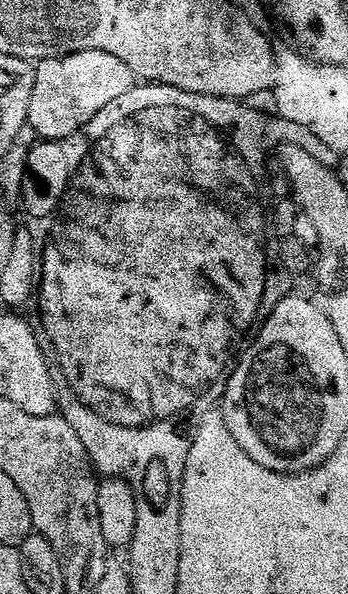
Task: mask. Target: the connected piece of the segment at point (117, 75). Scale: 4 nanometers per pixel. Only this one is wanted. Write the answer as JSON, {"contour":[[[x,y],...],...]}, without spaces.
{"contour":[[[77,53],[63,59],[45,59],[34,68],[35,84],[27,106],[27,123],[43,141],[67,141],[78,136],[86,123],[91,123],[105,105],[117,101],[133,86],[127,68],[107,53]]]}

